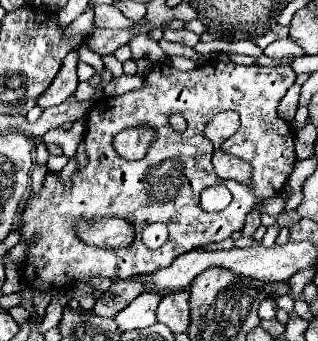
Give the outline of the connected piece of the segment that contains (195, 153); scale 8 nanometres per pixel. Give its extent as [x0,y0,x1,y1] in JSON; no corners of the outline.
[21,60,297,290]

